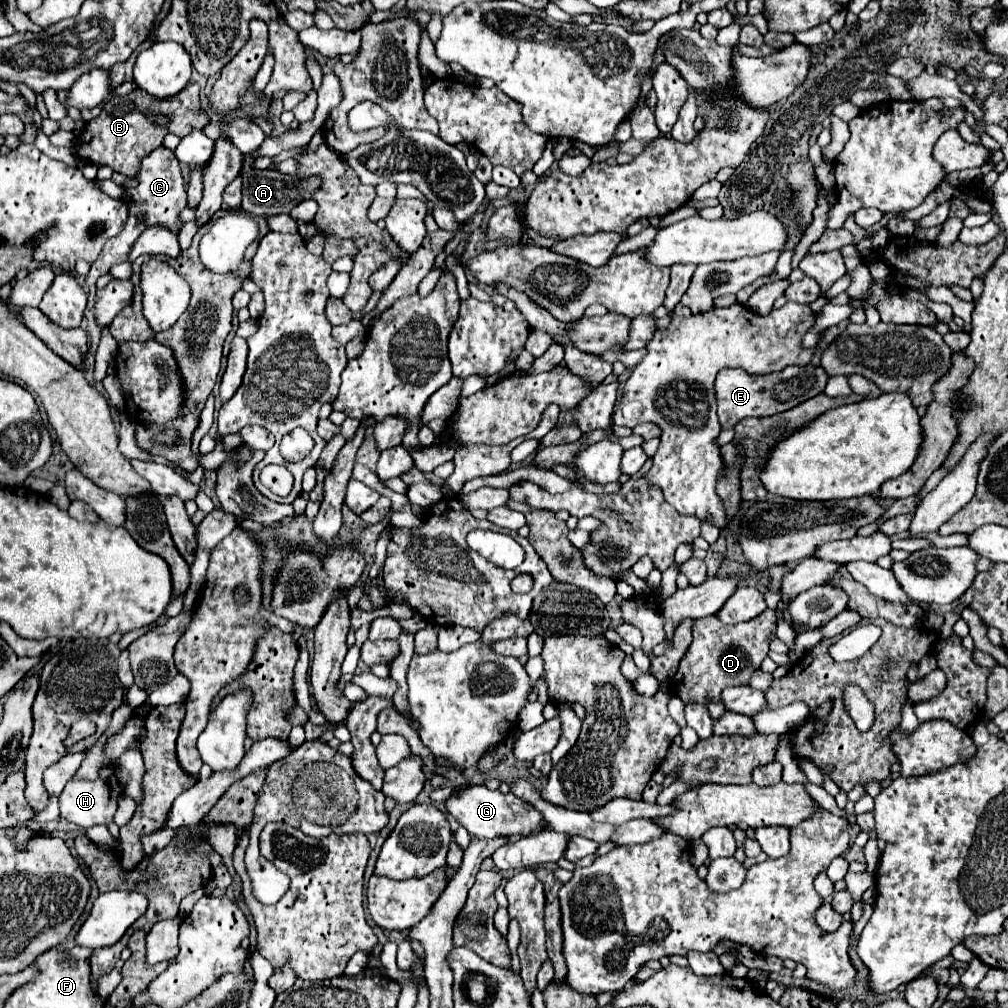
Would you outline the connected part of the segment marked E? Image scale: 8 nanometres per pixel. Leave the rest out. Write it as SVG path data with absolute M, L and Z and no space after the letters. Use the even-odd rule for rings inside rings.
M785 367L783 371L771 375L751 375L743 369L721 369L715 379L717 397L717 417L721 429L733 429L745 417L769 417L787 411L819 393L823 393L827 383L827 373L823 367Z

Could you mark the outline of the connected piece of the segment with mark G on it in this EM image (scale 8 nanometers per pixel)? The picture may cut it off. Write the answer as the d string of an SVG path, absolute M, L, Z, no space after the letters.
M467 785L463 791L453 793L447 799L447 811L469 831L469 835L477 839L495 839L495 837L511 837L527 833L539 833L539 829L547 829L543 825L543 815L527 801L515 797L513 793L503 795L501 791L489 791L483 785Z

